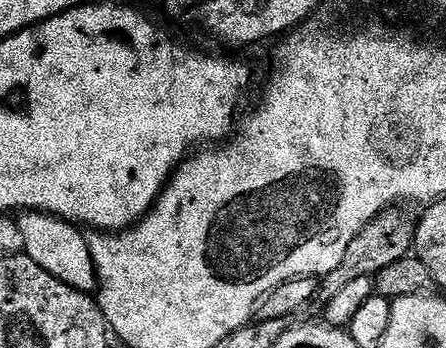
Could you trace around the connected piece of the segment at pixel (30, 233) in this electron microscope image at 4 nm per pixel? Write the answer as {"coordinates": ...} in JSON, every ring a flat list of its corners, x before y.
{"coordinates":[[25,211,17,217,17,222,22,234,23,253,28,258,55,279,62,280,75,290,93,293,97,289,96,270,87,237,83,231,79,231,81,229,75,223,56,218,44,211]]}

